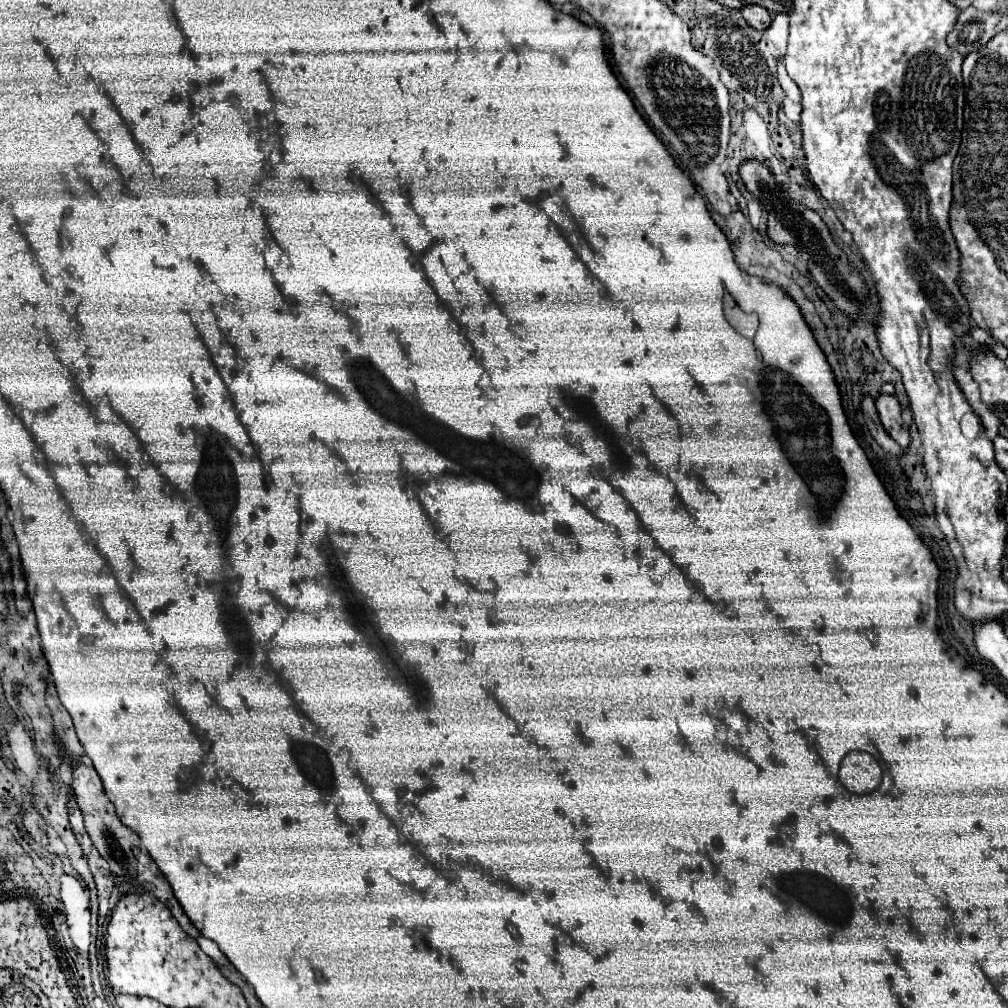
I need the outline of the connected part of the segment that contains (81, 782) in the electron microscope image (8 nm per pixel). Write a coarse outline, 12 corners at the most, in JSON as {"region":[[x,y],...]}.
{"region":[[72,766],[72,796],[114,874],[136,876],[136,836],[92,766]]}

